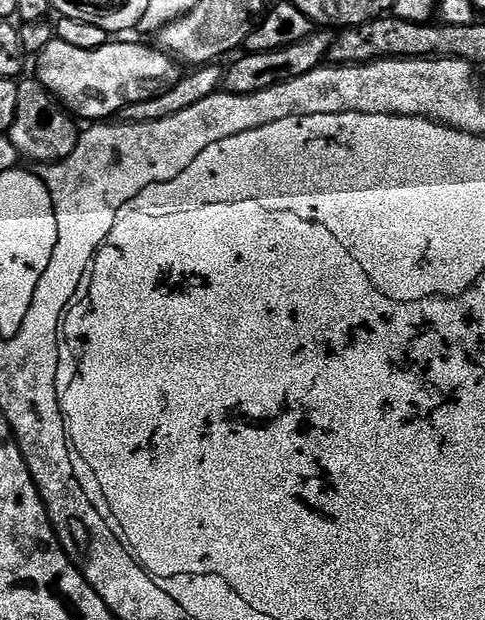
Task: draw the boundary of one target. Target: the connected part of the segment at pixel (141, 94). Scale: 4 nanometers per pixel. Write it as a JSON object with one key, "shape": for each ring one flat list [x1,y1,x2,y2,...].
{"shape":[[56,37,36,56,36,78,79,120,110,121,128,105,148,101,148,97,172,89,176,81,182,79,183,64,173,55,154,47,146,43,107,41,100,49,76,49,76,45,68,45,68,41]]}

